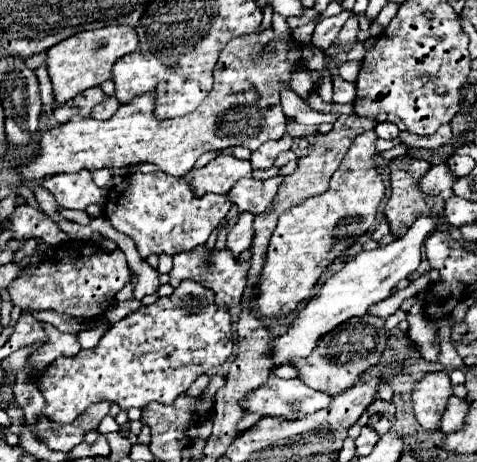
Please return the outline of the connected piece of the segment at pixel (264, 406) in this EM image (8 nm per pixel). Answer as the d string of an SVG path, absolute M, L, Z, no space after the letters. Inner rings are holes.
M271 374L263 386L259 386L253 392L249 392L241 400L241 408L245 412L257 412L263 418L271 416L271 418L279 418L279 420L297 420L297 418L303 418L303 416L313 414L317 410L323 410L329 404L331 404L331 394L309 388L301 378L283 380L283 378L277 378L275 374Z

